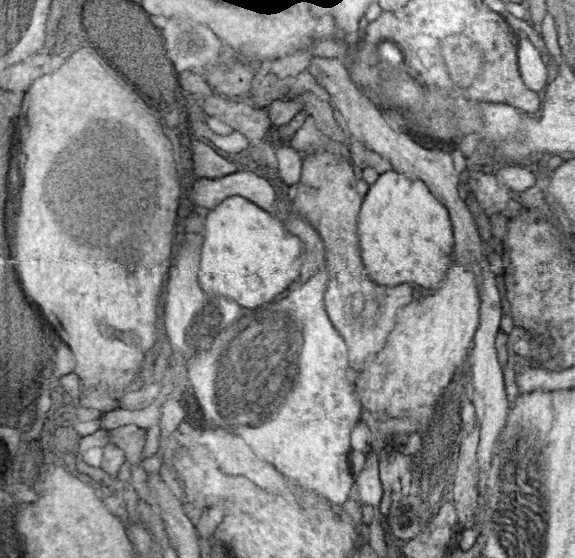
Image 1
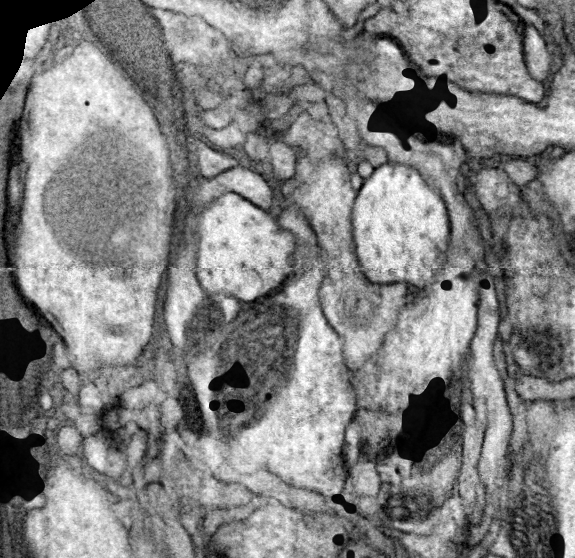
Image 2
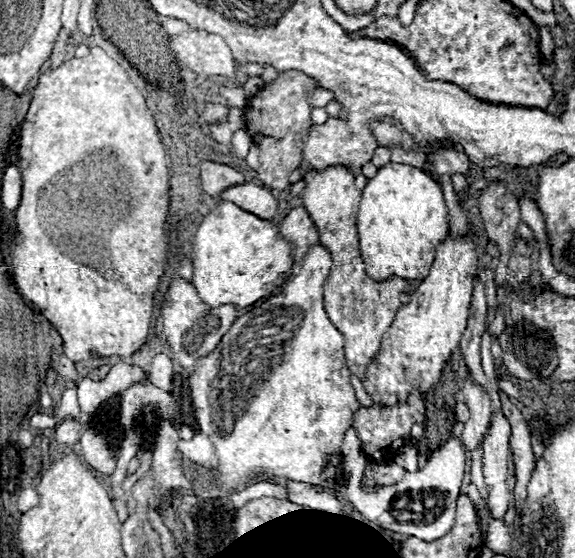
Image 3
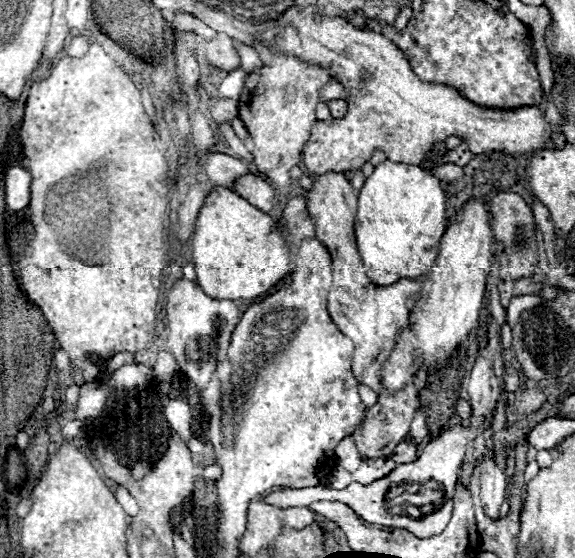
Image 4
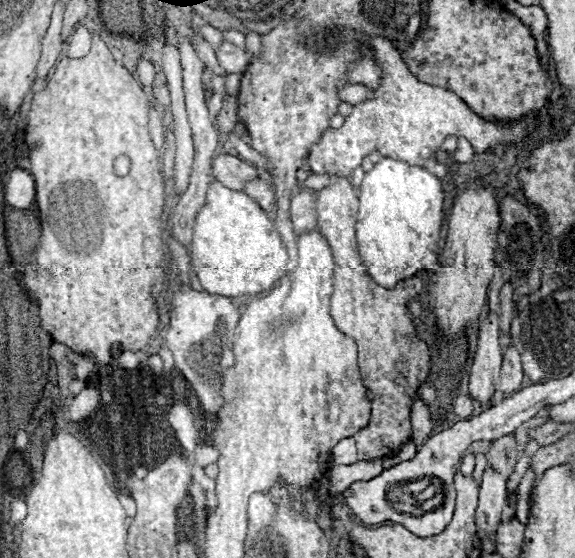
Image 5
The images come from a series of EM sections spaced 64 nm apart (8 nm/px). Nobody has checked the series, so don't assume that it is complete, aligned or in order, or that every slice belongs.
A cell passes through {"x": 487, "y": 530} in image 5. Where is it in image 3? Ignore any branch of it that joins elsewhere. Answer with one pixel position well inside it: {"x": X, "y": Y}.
{"x": 495, "y": 452}

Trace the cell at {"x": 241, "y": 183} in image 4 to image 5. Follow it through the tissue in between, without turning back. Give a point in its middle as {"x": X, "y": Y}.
{"x": 259, "y": 190}

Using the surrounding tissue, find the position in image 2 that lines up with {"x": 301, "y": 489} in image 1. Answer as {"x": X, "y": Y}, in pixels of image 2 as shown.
{"x": 294, "y": 487}

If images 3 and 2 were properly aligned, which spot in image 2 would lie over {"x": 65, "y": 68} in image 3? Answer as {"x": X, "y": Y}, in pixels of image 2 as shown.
{"x": 57, "y": 66}

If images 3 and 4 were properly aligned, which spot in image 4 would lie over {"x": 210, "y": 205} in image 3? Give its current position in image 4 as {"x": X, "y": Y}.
{"x": 209, "y": 191}

